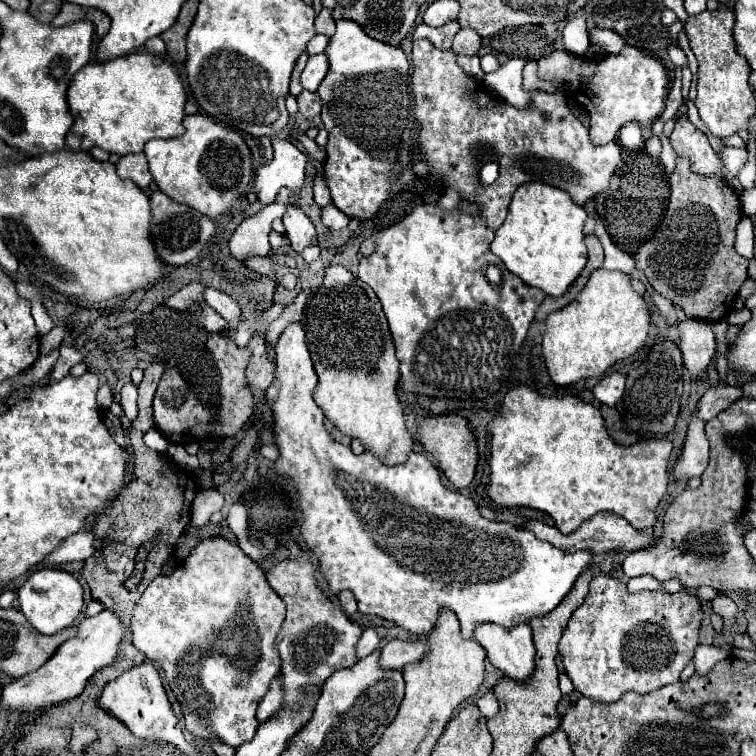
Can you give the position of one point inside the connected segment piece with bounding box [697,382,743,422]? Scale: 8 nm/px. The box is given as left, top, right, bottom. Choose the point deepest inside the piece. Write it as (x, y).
(715, 399)

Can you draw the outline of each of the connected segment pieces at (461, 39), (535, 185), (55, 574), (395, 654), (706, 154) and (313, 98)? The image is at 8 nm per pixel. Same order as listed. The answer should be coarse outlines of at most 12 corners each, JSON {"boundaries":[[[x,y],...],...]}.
{"boundaries":[[[465,28],[453,38],[455,54],[477,54],[481,38]],[[527,182],[491,250],[561,296],[587,264],[587,210]],[[43,568],[17,592],[41,634],[73,624],[83,588],[73,574]],[[389,640],[383,668],[403,668],[429,652],[429,642]],[[687,118],[671,134],[677,156],[689,156],[693,170],[719,174],[741,194],[737,178],[713,152],[707,134]],[[303,90],[297,96],[299,112],[313,118],[321,112],[317,92]]]}

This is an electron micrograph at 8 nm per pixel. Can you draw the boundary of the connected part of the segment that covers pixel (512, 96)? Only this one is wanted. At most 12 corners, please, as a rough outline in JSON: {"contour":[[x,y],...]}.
{"contour":[[511,58],[485,82],[513,108],[527,108],[521,86],[525,58]]}

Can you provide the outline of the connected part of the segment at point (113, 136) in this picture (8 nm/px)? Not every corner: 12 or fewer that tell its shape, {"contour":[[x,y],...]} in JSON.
{"contour":[[171,62],[87,64],[67,90],[71,150],[137,154],[183,136]]}

